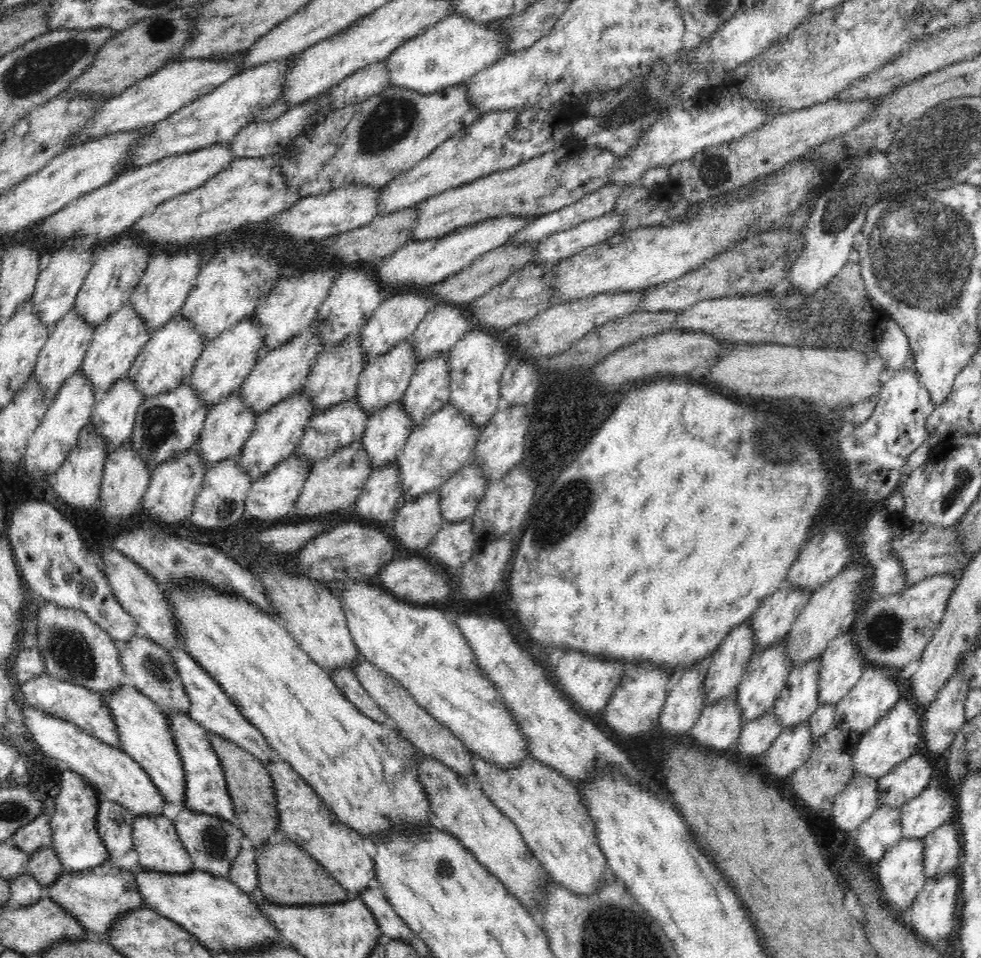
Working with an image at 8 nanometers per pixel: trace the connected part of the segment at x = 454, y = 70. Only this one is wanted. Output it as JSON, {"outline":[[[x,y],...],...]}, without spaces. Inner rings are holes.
{"outline":[[[450,14],[429,26],[422,34],[402,43],[386,60],[389,87],[400,86],[422,95],[465,83],[493,62],[507,55],[504,35],[489,23],[473,22],[460,14]]]}

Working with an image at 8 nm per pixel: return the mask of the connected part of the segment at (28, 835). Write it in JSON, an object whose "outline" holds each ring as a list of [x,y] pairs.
{"outline":[[[42,814],[34,818],[32,822],[28,822],[13,835],[11,842],[29,855],[41,847],[53,847],[53,831],[48,822],[48,816]]]}

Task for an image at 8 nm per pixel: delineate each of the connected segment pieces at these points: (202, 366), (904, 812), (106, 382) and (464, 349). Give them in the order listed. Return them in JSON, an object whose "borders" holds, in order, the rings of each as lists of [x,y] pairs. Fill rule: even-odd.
{"borders":[[[[247,317],[233,329],[226,330],[214,340],[206,342],[188,383],[208,410],[226,398],[228,394],[238,392],[252,369],[255,368],[263,353],[263,336],[260,330],[262,329],[254,318]]],[[[936,785],[928,786],[922,794],[901,807],[902,835],[908,839],[924,839],[940,825],[950,821],[953,800]]],[[[132,304],[125,305],[109,320],[96,327],[80,368],[84,371],[85,380],[91,382],[97,398],[108,392],[114,386],[116,380],[120,380],[120,378],[124,378],[126,374],[129,374],[134,360],[142,351],[142,347],[149,341],[150,335],[144,321],[132,309]]],[[[472,327],[448,354],[451,392],[449,403],[481,432],[499,408],[501,374],[507,368],[509,360],[504,342],[496,337],[496,333],[478,327]]]]}

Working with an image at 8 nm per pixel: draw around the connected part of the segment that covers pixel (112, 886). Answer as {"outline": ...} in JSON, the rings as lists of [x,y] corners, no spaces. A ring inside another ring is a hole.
{"outline":[[[107,862],[95,866],[93,869],[81,870],[80,873],[60,874],[58,880],[52,882],[44,890],[44,895],[48,896],[53,902],[62,906],[71,916],[80,921],[90,934],[99,940],[106,940],[110,926],[130,912],[145,906],[145,900],[140,895],[136,877],[130,869],[109,865]]]}

